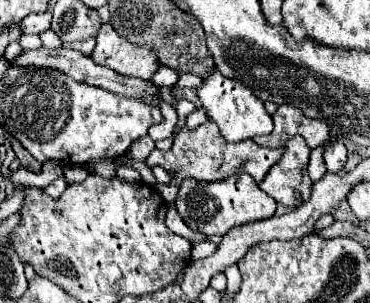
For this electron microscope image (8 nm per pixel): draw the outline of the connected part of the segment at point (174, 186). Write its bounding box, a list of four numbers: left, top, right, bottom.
[147,121,281,203]

